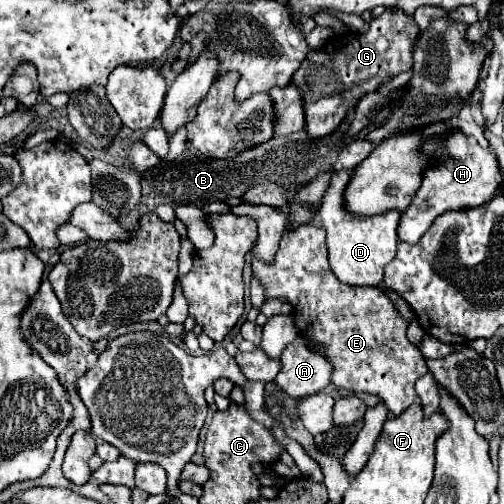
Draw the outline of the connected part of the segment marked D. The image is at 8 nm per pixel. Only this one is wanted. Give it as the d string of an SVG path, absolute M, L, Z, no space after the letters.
M332 170L328 190L322 198L322 208L318 212L322 226L326 228L326 244L330 254L330 266L344 284L352 286L378 286L382 282L384 266L394 260L398 248L398 222L400 212L388 210L376 216L350 214L344 202L344 190L352 178L354 170Z

